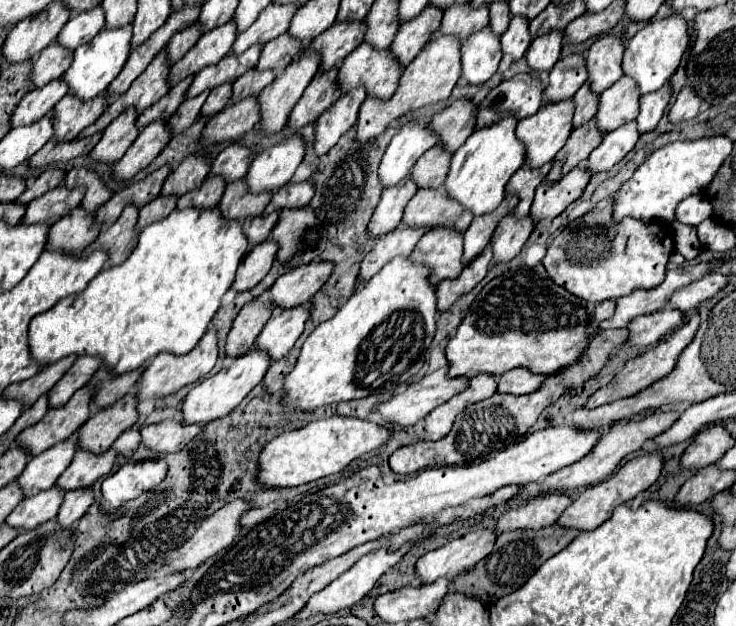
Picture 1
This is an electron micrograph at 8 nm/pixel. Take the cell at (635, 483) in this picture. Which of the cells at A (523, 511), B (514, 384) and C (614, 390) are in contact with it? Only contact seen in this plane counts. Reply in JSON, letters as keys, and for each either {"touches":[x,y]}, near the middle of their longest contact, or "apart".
{"A":{"touches":[566,508]},"B":"apart","C":"apart"}

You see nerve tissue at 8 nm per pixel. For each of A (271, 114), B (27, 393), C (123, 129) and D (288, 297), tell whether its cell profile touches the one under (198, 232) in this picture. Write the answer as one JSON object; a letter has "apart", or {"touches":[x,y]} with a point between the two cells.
{"A":"apart","B":{"touches":[60,359]},"C":"apart","D":"apart"}

